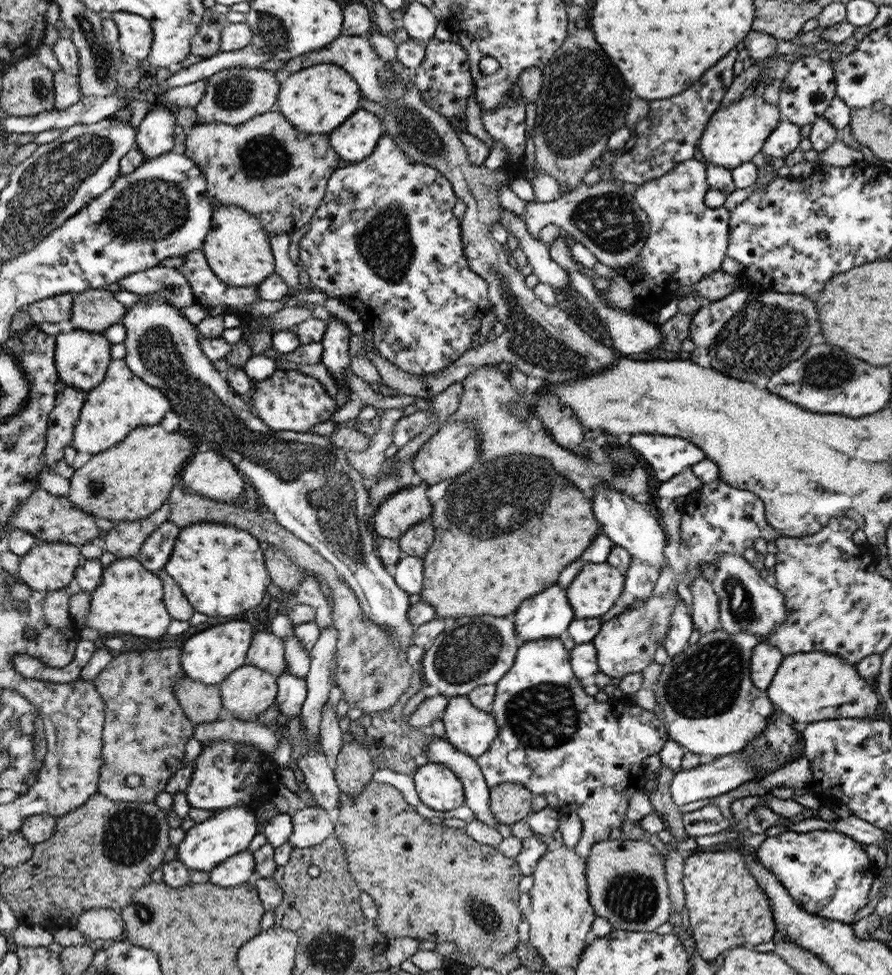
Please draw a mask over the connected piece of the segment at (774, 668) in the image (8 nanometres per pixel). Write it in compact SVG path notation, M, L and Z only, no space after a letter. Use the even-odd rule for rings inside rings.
M759 643L758 647L754 648L751 658L752 683L761 692L765 693L770 687L785 655L769 643Z

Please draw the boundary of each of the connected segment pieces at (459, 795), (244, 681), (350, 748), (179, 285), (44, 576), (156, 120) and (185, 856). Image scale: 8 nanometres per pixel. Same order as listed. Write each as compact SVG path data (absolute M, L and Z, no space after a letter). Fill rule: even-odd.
M428 762L415 770L413 781L422 803L434 812L454 810L465 802L462 781L444 764Z
M250 664L238 668L218 685L225 716L241 721L257 720L277 698L278 681Z
M352 742L343 744L337 755L334 776L342 794L360 794L374 774L373 760L362 745Z
M157 265L128 278L122 278L118 283L122 290L134 294L160 294L176 307L190 307L196 302L188 279L175 268Z
M36 542L33 550L19 561L18 581L24 582L36 591L57 591L68 587L80 567L80 550L76 545L63 542Z
M164 105L147 113L137 130L137 148L144 152L145 162L166 152L175 150L174 130L176 130L176 111Z
M240 805L220 809L215 811L212 817L196 823L186 832L184 839L177 845L176 859L180 859L188 869L210 872L230 856L246 851L256 834L258 819L255 807Z

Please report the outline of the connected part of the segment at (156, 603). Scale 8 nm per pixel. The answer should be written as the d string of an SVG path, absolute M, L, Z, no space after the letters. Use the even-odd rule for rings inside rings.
M135 557L117 558L103 569L100 584L92 591L85 626L109 636L130 634L135 637L158 638L166 632L170 616L164 608L164 590L158 574L150 572Z

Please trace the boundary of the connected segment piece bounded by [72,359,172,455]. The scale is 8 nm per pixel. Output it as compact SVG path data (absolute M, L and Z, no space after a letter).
M112 360L105 379L87 392L81 419L74 427L72 446L78 452L86 451L92 455L104 452L125 440L136 427L160 424L164 415L171 410L170 399L162 389L152 387L142 377L134 375L126 360Z

